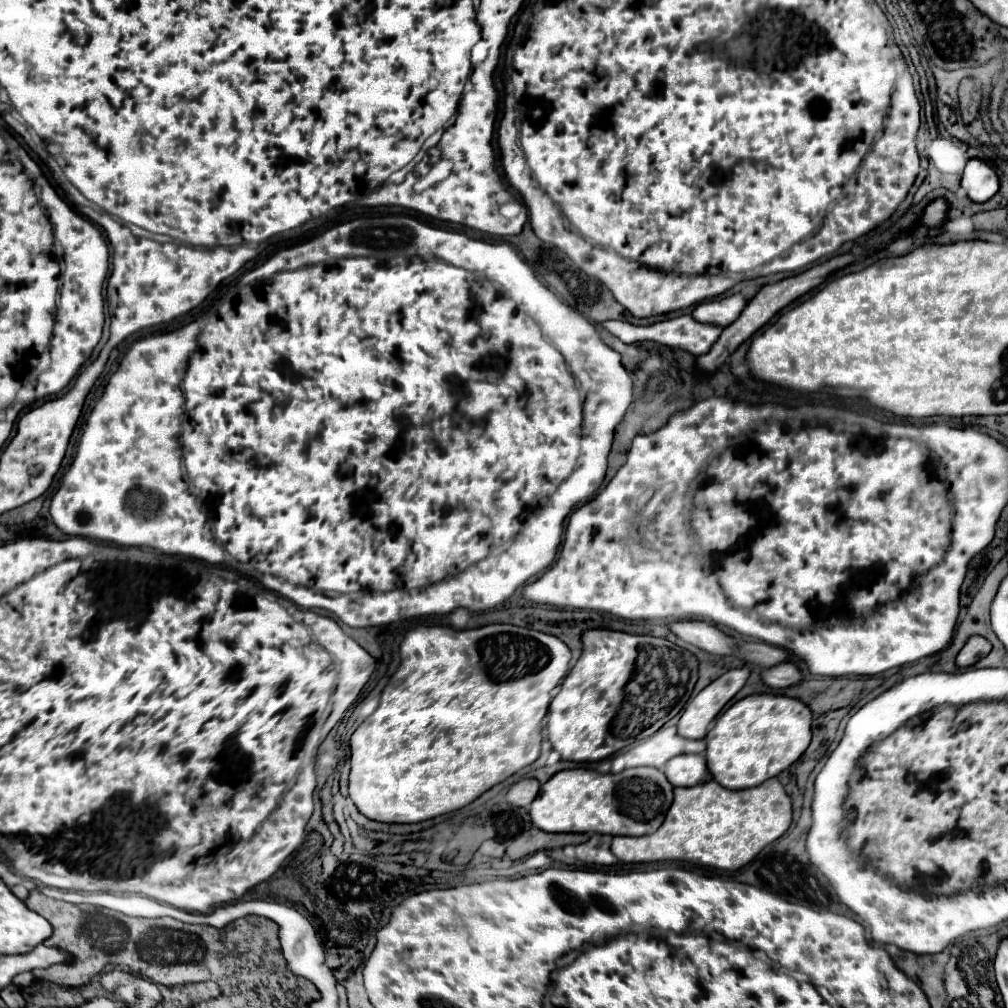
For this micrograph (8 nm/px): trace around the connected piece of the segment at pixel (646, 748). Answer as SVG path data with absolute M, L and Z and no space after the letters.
M664 725L654 735L637 739L612 756L612 773L630 767L656 767L662 769L666 761L682 753L704 753L704 739L684 739L678 735L676 725Z

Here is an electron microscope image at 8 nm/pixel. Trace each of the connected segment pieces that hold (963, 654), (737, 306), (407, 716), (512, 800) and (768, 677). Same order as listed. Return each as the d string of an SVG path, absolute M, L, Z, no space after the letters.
M970 637L968 643L964 645L964 649L958 653L956 657L956 665L960 669L966 669L966 667L972 667L976 665L982 657L986 657L990 653L992 645L984 639L984 637Z
M730 295L720 301L706 301L700 303L694 311L692 317L700 323L710 323L718 327L728 327L732 321L736 321L746 307L746 299L742 295Z
M496 623L496 625L484 625L478 629L464 629L464 631L454 627L416 627L404 637L400 645L400 657L402 663L398 671L392 675L392 679L388 681L388 685L384 687L378 709L352 733L350 739L350 753L352 753L350 755L350 765L352 765L350 799L354 801L354 805L364 817L380 823L420 823L444 813L458 811L470 805L474 799L478 799L496 783L502 783L516 771L534 763L540 755L540 745L542 745L542 719L548 713L552 691L560 685L564 675L570 671L572 653L568 645L554 635L546 635L526 627Z
M522 779L516 785L512 785L506 793L506 801L516 807L528 807L540 791L540 781L536 779Z
M790 661L790 663L776 665L772 669L766 669L762 673L762 681L774 689L786 689L786 687L798 685L802 681L802 671L796 667L796 663Z

